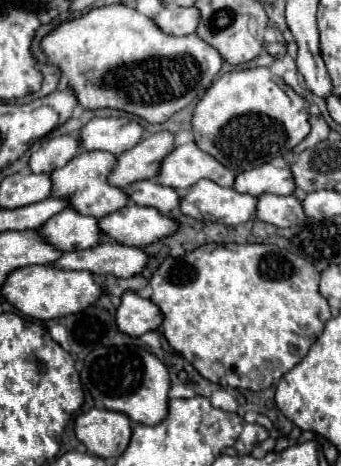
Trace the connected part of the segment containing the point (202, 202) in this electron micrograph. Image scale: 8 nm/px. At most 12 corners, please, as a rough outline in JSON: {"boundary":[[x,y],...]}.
{"boundary":[[209,179],[181,195],[181,213],[239,225],[257,197]]}

